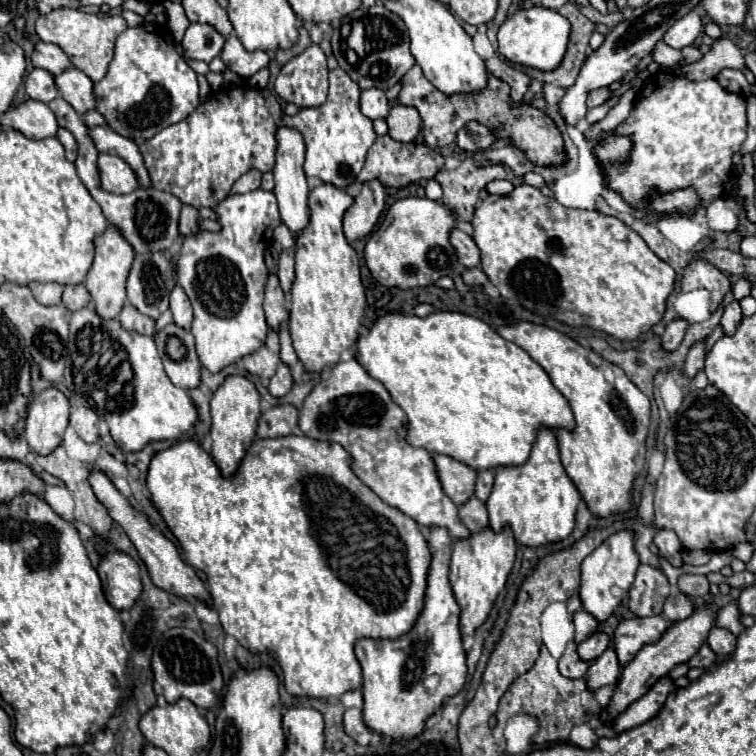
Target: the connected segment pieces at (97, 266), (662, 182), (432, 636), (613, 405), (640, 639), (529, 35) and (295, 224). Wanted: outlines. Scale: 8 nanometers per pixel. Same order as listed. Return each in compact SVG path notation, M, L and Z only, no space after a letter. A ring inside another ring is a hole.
M108 224L108 228L94 238L94 250L96 254L94 254L92 268L88 270L86 276L86 288L92 296L96 314L100 314L102 318L114 318L118 316L118 312L126 302L126 276L134 260L134 248L130 248L130 242L122 236L122 232L118 232L118 228Z
M658 72L640 88L638 102L628 120L614 132L632 134L634 146L628 164L608 166L604 176L608 186L628 204L644 208L652 188L656 192L670 192L694 186L702 206L724 194L732 154L746 140L746 100L724 90L714 78L690 82L670 72Z
M428 528L426 530L428 546L432 548L432 564L428 570L428 586L424 594L424 608L414 624L414 628L406 634L402 634L396 640L374 640L374 638L362 638L356 642L356 658L362 666L362 692L364 692L364 722L374 732L380 732L388 738L406 736L404 742L418 736L424 730L424 720L442 706L442 700L446 696L454 696L462 690L466 682L466 652L462 648L462 632L458 632L458 602L454 600L454 592L450 592L450 554L452 554L452 540L446 528ZM430 674L440 676L440 684L434 692L428 692L424 688L424 678Z
M514 322L506 324L506 328L498 328L498 334L524 348L548 372L552 384L568 398L576 426L572 430L556 428L556 438L562 464L588 508L598 516L628 510L632 482L644 466L650 400L634 388L622 368L550 326Z
M662 616L624 620L614 632L614 650L620 664L624 666L626 662L630 662L642 646L658 642L662 638L662 632L666 632L666 628L670 626L672 622Z
M544 6L522 8L512 16L508 16L506 22L500 26L498 50L512 64L522 64L538 70L554 70L566 52L568 34L570 34L570 22L562 14Z
M280 126L276 130L276 162L274 162L274 180L276 188L274 194L278 198L280 206L280 216L282 222L290 228L290 232L296 236L306 224L308 224L308 184L306 184L306 174L304 174L304 154L306 154L306 144L302 140L302 134L296 128L290 126Z

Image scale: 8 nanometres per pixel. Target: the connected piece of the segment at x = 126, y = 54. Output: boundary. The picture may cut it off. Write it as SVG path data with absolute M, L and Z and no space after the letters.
M146 22L134 28L126 28L116 38L114 58L108 66L106 76L94 84L94 96L96 96L96 110L104 116L108 128L118 132L120 136L134 140L136 144L142 144L162 128L180 122L190 112L194 112L200 102L196 72L176 52L168 28L164 24L146 24Z

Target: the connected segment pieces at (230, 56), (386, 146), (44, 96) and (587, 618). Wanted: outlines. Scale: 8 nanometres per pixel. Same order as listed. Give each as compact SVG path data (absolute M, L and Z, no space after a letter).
M230 36L226 40L220 58L224 60L228 70L232 70L232 72L236 72L238 76L244 76L244 78L250 78L260 68L268 66L268 54L264 50L248 52L236 36Z
M378 136L366 156L366 164L358 176L358 182L378 178L384 186L402 188L402 186L406 186L410 182L418 182L422 178L434 178L442 170L444 170L444 156L440 152L428 148L426 144L416 144L416 142L402 144L402 142L392 140L390 136Z
M34 68L26 80L24 80L24 88L26 88L26 96L32 100L40 100L40 102L50 102L58 96L56 84L54 84L54 76L42 68Z
M578 610L576 612L576 642L584 642L586 638L590 638L598 628L600 628L600 620L594 620L594 616L590 616L586 610Z

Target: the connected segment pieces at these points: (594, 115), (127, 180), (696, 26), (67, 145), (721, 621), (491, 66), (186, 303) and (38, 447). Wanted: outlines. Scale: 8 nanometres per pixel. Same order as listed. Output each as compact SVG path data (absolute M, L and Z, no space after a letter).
M612 97L610 98L607 102L605 102L604 104L598 106L598 107L595 107L595 108L592 108L590 109L585 118L586 118L586 121L589 123L589 124L594 124L600 120L602 120L606 114L608 113L608 111L617 104L618 100L619 100L620 97Z
M98 154L98 172L100 172L100 188L112 194L128 194L138 188L138 180L134 170L120 158L112 154Z
M690 12L686 16L682 16L680 20L674 22L674 26L666 32L666 36L662 38L668 46L682 50L686 46L690 46L696 36L702 32L702 22L700 22L700 14L698 12Z
M58 128L56 138L62 142L62 146L64 146L64 150L66 150L66 158L68 158L70 162L74 162L74 160L76 160L76 152L78 152L78 146L76 146L74 136L72 136L66 128Z
M732 600L730 604L726 604L726 606L718 612L715 624L726 628L726 630L730 630L734 636L738 636L738 634L744 630L744 626L742 626L742 622L740 622L740 610L738 610L738 602L736 602L736 600Z
M498 56L492 58L492 60L486 60L486 68L488 68L488 72L492 72L494 76L498 76L500 80L504 80L504 82L508 82L512 86L514 102L522 100L522 96L526 94L526 90L530 86L530 78L522 70L510 66L508 62L504 62Z
M176 286L170 294L170 310L174 314L174 322L180 326L180 328L186 328L190 330L190 324L192 324L192 306L190 306L190 300L186 296L186 292Z
M56 388L42 390L28 404L26 440L30 448L38 454L50 454L62 442L64 430L68 426L68 416L68 398Z

